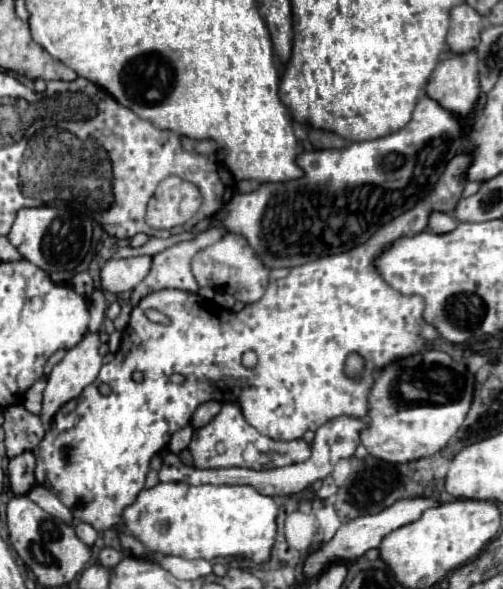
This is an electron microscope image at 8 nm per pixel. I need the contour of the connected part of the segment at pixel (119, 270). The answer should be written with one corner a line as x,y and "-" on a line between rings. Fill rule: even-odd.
150,256
108,260
100,272
102,288
108,292
114,292
114,294
130,292
146,278
150,264
152,264

